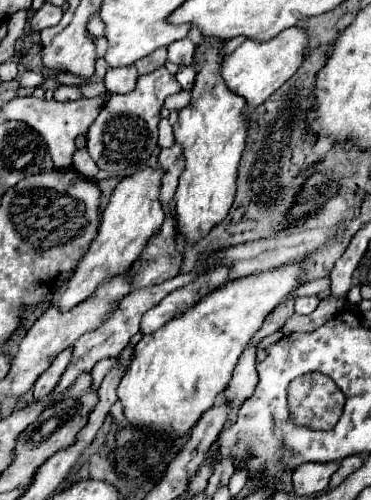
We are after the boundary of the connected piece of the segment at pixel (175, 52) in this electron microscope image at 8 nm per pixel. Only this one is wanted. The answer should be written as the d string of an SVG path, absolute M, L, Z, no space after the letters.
M189 38L177 40L173 44L167 46L169 50L169 60L175 64L191 64L193 62L193 52L195 52L195 44Z

